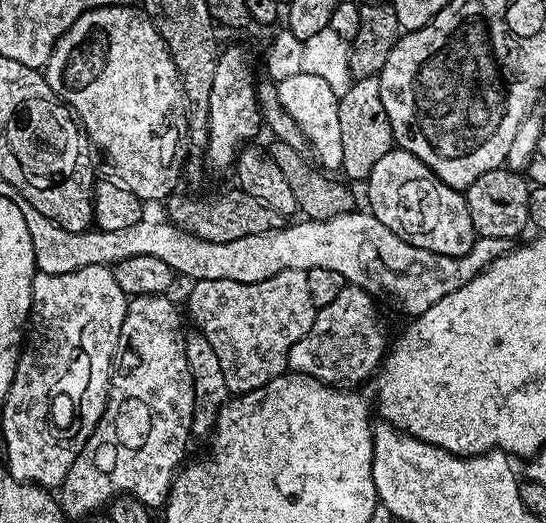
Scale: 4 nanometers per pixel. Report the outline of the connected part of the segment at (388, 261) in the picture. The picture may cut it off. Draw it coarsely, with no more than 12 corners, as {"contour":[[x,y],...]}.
{"contour":[[19,200],[40,273],[156,255],[191,282],[325,267],[409,315],[512,248],[400,239],[369,211],[212,243],[143,219],[64,231]]}

